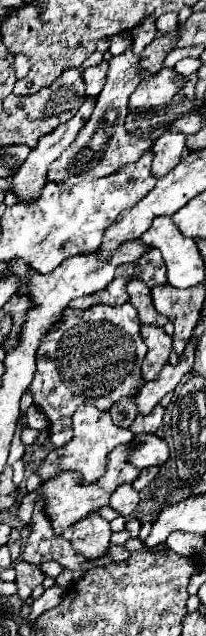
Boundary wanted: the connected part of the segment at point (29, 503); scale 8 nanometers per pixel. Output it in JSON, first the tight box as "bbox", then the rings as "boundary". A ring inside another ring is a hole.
{"bbox":[19,493,37,525],"boundary":[[[27,493],[27,495],[23,497],[21,505],[19,505],[19,517],[21,517],[21,521],[23,521],[25,525],[31,523],[31,511],[33,511],[33,503],[35,503],[35,499],[37,499],[35,493]]]}

